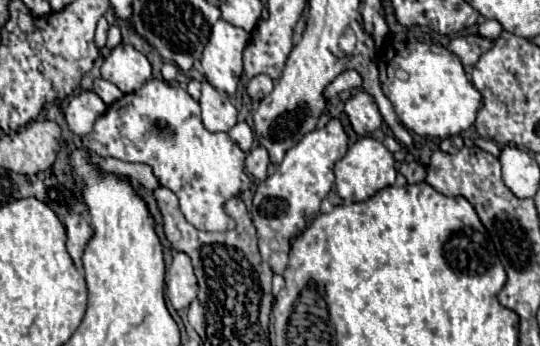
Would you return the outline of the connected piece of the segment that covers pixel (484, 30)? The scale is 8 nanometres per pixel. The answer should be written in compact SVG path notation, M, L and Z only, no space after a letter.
M486 20L478 26L478 34L484 38L490 38L490 40L496 40L502 34L502 26L496 20Z

